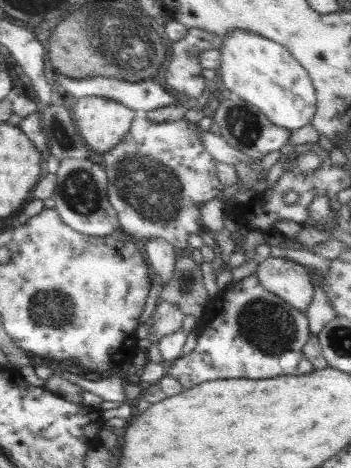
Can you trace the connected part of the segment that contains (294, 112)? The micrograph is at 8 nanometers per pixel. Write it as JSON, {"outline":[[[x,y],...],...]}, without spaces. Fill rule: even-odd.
{"outline":[[[236,29],[230,35],[225,35],[225,39],[222,41],[223,47],[218,49],[222,54],[218,69],[220,69],[223,81],[222,87],[228,95],[238,97],[246,103],[256,106],[274,125],[289,129],[291,132],[311,123],[317,110],[315,87],[308,72],[288,50],[270,39],[263,39],[259,35],[252,35],[250,31],[242,31],[242,29]]]}

